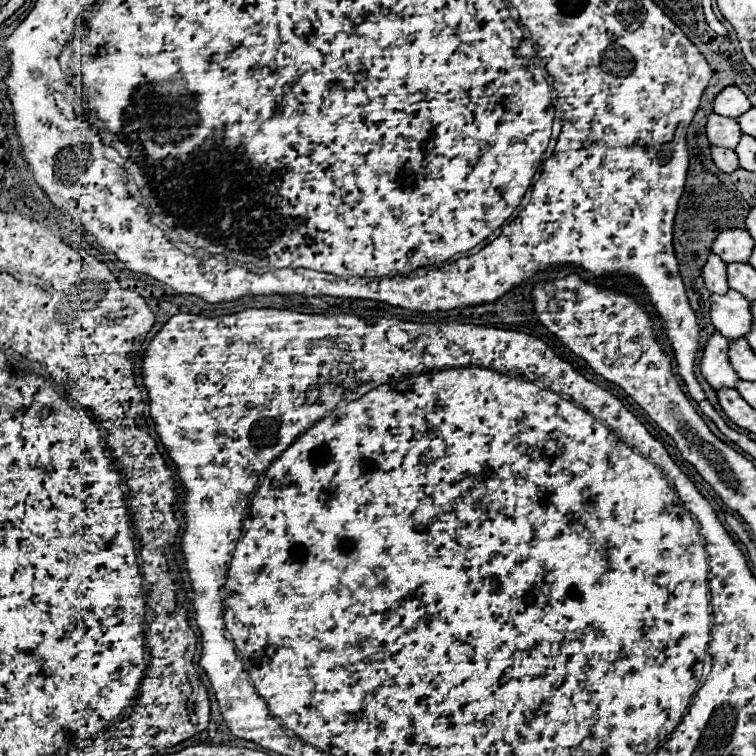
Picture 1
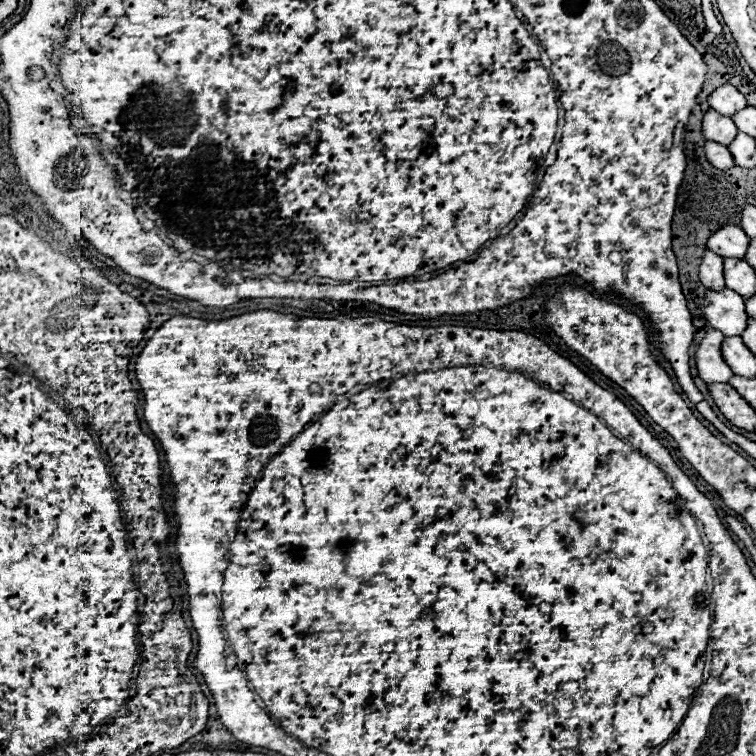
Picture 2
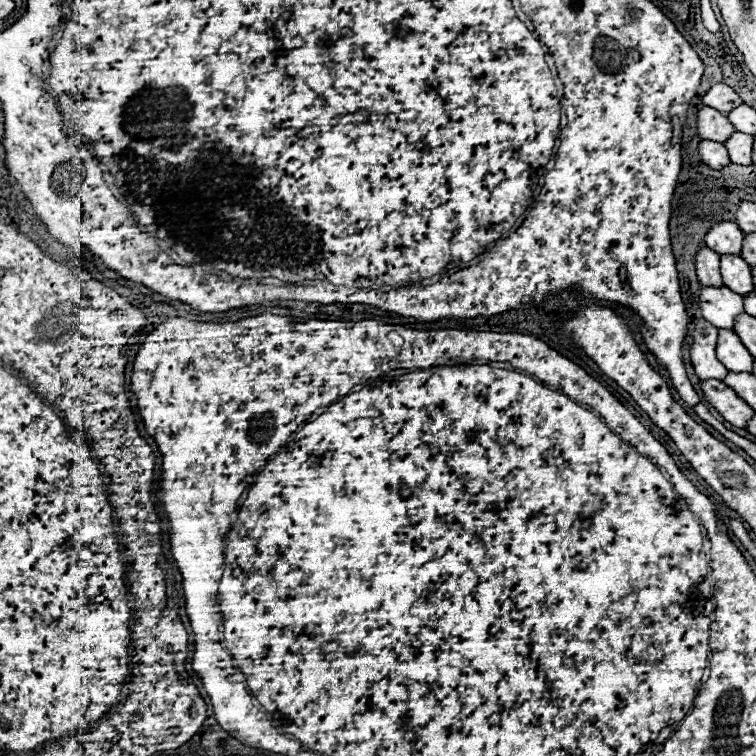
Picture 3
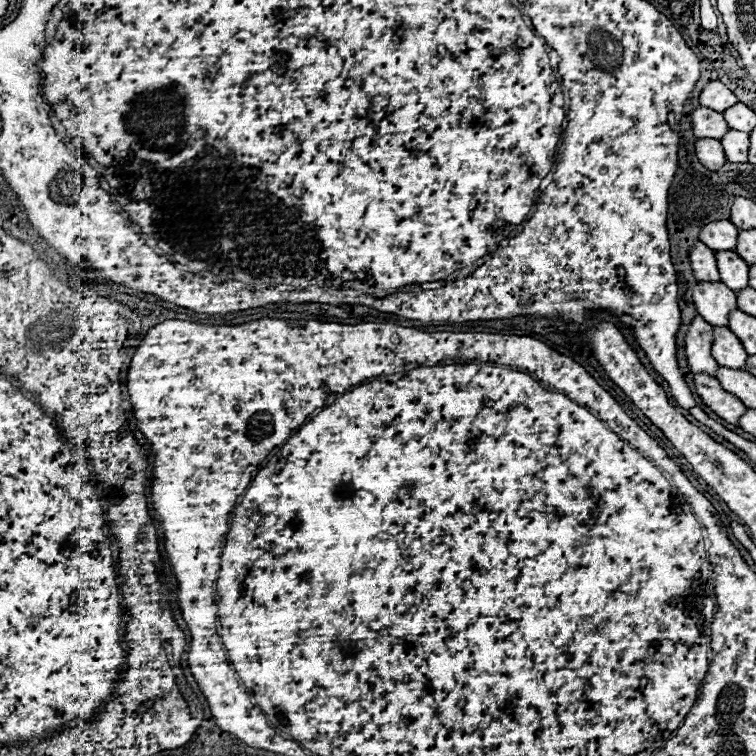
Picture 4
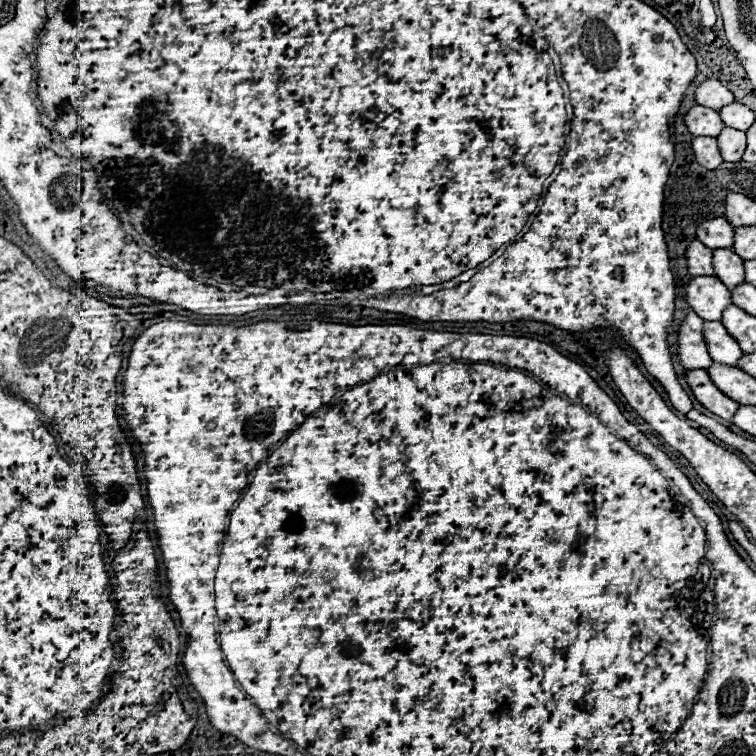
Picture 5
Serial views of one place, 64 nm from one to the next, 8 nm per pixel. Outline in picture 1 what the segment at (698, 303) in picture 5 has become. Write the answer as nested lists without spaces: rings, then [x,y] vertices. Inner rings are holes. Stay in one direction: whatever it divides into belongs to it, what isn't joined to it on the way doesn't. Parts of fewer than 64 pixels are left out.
[[[728,290],[724,296],[712,294],[710,300],[712,300],[710,306],[712,324],[724,338],[738,340],[752,330],[754,318],[750,312],[750,302],[742,294]]]

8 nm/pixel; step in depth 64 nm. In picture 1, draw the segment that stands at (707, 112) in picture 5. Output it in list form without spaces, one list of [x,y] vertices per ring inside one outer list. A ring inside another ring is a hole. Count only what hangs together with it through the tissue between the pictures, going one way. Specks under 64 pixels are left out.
[[[718,114],[708,116],[706,134],[714,146],[732,148],[732,150],[738,146],[740,138],[742,138],[742,130],[740,130],[738,122],[734,118],[726,118],[726,116],[718,116]]]

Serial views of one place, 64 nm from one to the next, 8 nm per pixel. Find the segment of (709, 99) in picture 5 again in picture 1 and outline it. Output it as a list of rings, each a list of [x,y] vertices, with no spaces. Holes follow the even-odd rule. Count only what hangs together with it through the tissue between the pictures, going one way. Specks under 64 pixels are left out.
[[[728,86],[724,88],[716,98],[714,98],[714,112],[720,116],[728,116],[728,118],[738,118],[738,114],[744,114],[746,110],[750,110],[752,104],[750,100],[744,96],[744,92],[736,86]]]

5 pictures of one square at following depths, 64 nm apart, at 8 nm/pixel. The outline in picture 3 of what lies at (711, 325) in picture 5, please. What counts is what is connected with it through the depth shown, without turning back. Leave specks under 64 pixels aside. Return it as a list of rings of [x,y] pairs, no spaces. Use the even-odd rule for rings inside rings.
[[[730,330],[718,332],[718,360],[730,370],[730,372],[752,372],[754,358],[750,352],[738,342],[738,334]]]

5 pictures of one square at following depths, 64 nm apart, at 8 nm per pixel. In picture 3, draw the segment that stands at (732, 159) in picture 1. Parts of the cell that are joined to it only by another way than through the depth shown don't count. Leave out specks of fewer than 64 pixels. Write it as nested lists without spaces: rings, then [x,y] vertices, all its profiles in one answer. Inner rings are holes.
[[[702,140],[700,142],[700,154],[702,160],[714,168],[714,170],[722,170],[724,166],[730,164],[730,158],[726,154],[726,146],[720,142],[712,142],[712,140]]]

